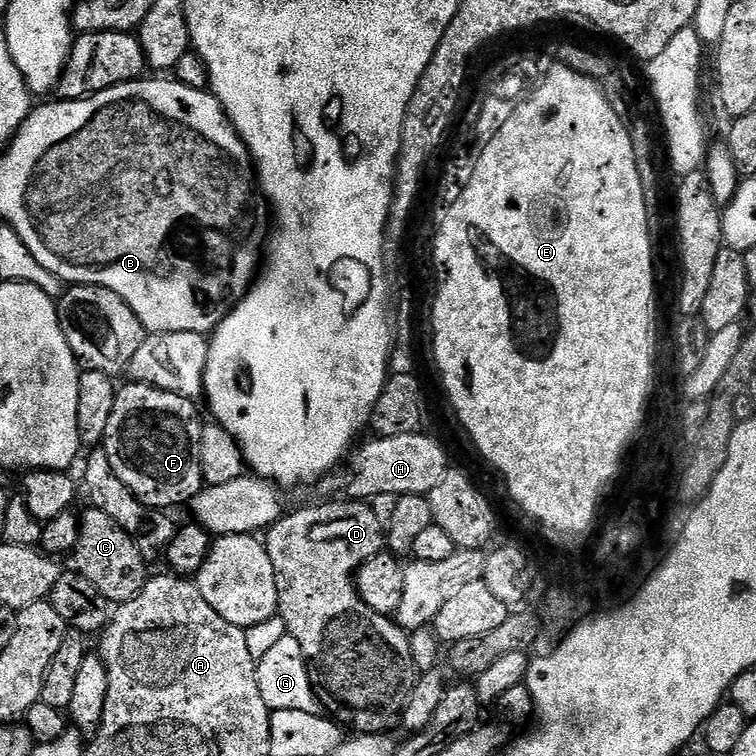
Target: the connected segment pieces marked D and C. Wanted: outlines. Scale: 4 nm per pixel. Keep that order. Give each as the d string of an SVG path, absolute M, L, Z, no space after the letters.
M343 498L344 500L332 500L329 502L329 504L312 504L309 506L309 508L300 508L297 510L297 512L289 511L287 514L280 517L279 520L276 521L275 524L272 525L271 528L267 529L266 532L266 539L264 540L264 549L270 554L270 562L274 562L274 578L278 582L278 602L280 603L280 607L278 609L278 615L282 617L282 619L285 620L285 626L287 628L287 635L293 636L296 638L302 646L302 654L305 655L305 662L308 664L308 670L309 670L309 677L312 679L312 686L313 690L316 692L316 697L320 701L320 707L323 709L325 713L333 721L336 720L340 724L345 724L346 727L352 728L348 729L351 730L353 733L356 734L371 734L374 732L384 732L385 729L387 729L387 724L397 719L399 717L400 713L404 711L404 704L408 701L408 695L412 693L414 690L414 686L418 683L418 671L415 666L414 662L414 654L411 653L411 642L409 640L409 633L405 632L403 628L400 627L399 624L396 623L395 619L391 616L383 616L382 614L378 614L374 610L370 610L370 606L366 606L366 602L363 600L362 597L360 597L360 591L356 588L356 573L360 571L360 567L365 564L366 561L368 561L370 558L374 558L378 553L385 551L386 548L386 524L385 521L382 519L379 520L378 517L376 517L376 512L371 507L373 506L371 503L368 502L361 502L355 498Z
M88 506L80 516L80 537L74 559L75 571L90 578L90 582L94 582L94 586L98 586L98 590L102 590L102 594L106 594L106 598L116 606L133 600L150 579L149 561L140 553L135 538L110 514L95 506Z

